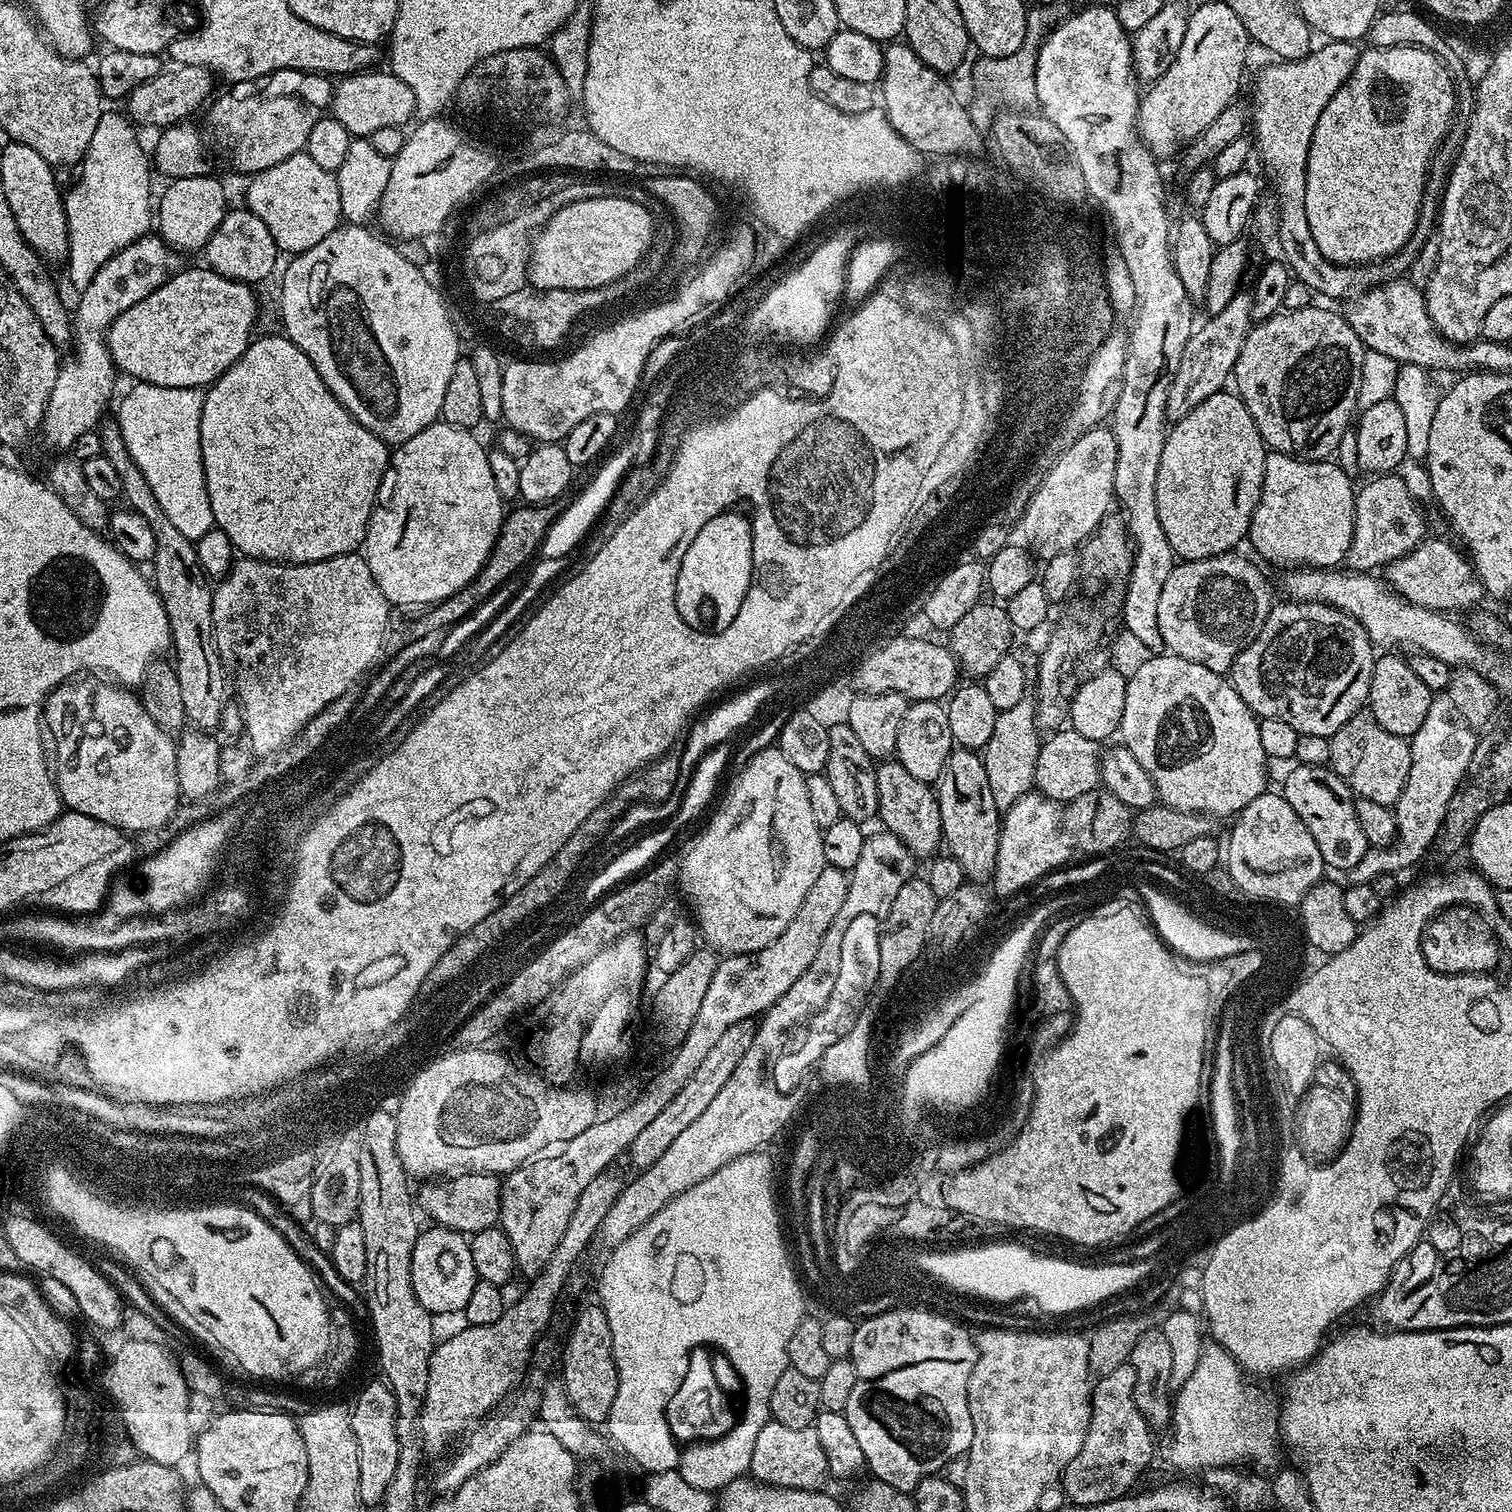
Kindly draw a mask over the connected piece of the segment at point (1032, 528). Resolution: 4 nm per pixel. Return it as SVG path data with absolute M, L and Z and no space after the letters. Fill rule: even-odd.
M1094 427L1065 449L1052 468L1048 468L1041 477L1032 502L1025 507L1022 515L1021 539L1042 562L1077 549L1109 513L1109 506L1115 499L1113 484L1118 448L1112 430Z

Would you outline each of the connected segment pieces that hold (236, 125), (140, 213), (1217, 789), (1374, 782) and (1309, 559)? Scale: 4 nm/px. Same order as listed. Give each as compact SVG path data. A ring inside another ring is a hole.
M278 70L258 78L243 80L231 85L225 96L220 96L212 104L212 109L205 118L203 127L211 147L224 160L229 160L240 172L255 174L286 162L294 154L304 151L306 138L310 138L310 129L329 111L330 106L322 106L314 118L310 112L298 112L294 102L284 112L278 112L276 102L260 102L260 88L334 88L329 77L318 72L299 72L298 70ZM208 127L208 132L207 128ZM212 139L212 140L211 140ZM213 144L213 145L212 145Z
M101 111L98 127L90 138L90 146L84 159L78 165L80 177L72 189L63 193L66 222L68 223L68 280L82 290L90 286L90 278L102 270L102 266L113 256L130 246L138 238L149 235L154 224L154 192L148 185L150 156L138 146L138 132L127 115L119 116L116 112Z
M1152 654L1148 661L1143 662L1142 666L1132 676L1128 677L1126 710L1122 710L1122 722L1120 723L1118 736L1119 739L1124 739L1121 740L1123 747L1128 748L1130 754L1134 754L1134 758L1138 758L1142 770L1146 770L1146 774L1150 774L1150 778L1156 787L1157 797L1167 807L1186 810L1187 812L1205 812L1207 816L1217 818L1223 818L1223 816L1232 818L1239 814L1244 807L1249 806L1254 798L1258 798L1266 791L1264 783L1268 780L1268 772L1264 769L1266 757L1262 750L1262 737L1258 735L1259 725L1260 720L1256 713L1250 710L1250 706L1246 706L1246 702L1242 702L1238 690L1232 685L1231 679L1227 675L1214 670L1206 670L1206 666L1202 666L1198 662L1190 662L1181 656Z
M1361 710L1330 737L1330 767L1357 797L1370 798L1370 802L1392 808L1406 786L1406 778L1410 778L1411 749L1405 737L1382 730L1371 712Z
M1269 451L1266 458L1266 470L1262 482L1262 494L1258 506L1252 515L1247 539L1252 540L1252 548L1261 556L1261 561L1269 560L1272 564L1292 564L1288 566L1307 566L1309 568L1331 568L1343 565L1346 550L1350 550L1350 538L1354 534L1354 506L1356 505L1356 488L1351 477L1348 477L1336 462L1328 460L1302 460L1298 456L1287 456L1284 452Z

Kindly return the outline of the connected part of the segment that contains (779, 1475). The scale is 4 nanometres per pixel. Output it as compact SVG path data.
M769 1420L766 1426L762 1426L754 1442L754 1450L750 1454L750 1476L761 1484L775 1488L821 1491L825 1487L824 1483L830 1480L830 1473L815 1427L794 1430L790 1426L782 1426L782 1422Z

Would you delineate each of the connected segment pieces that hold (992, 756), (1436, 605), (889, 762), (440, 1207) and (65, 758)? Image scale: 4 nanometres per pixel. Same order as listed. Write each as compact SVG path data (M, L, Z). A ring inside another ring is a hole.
M1027 692L1017 705L1010 706L1008 710L997 713L990 742L982 750L982 759L986 766L986 776L989 779L990 794L993 795L995 806L1002 812L1007 811L1010 806L1014 806L1015 802L1018 802L1018 798L1031 791L1035 785L1035 766L1042 743L1040 737L1038 738L1040 732L1037 725L1036 708L1037 697L1033 693Z
M1426 538L1417 548L1410 550L1410 554L1387 565L1387 572L1386 580L1392 591L1426 610L1458 614L1456 612L1464 612L1486 600L1484 583L1476 575L1471 559L1462 552L1460 556L1459 550L1448 540Z
M889 758L875 765L877 794L878 794L878 820L884 824L887 831L896 835L908 847L916 858L937 855L941 847L944 831L942 830L942 814L936 801L933 785L918 782L894 758Z
M461 1172L425 1184L428 1185L418 1192L418 1208L423 1215L425 1212L432 1219L429 1221L433 1225L465 1234L497 1227L500 1219L501 1181L495 1175L486 1172Z
M73 678L48 695L42 721L51 743L56 743L54 779L61 805L129 834L156 831L175 817L176 807L182 804L173 737L146 714L143 699L132 692L108 678Z

